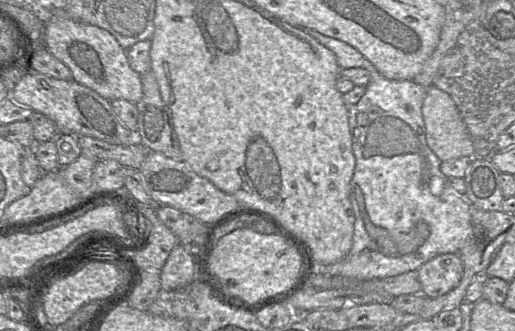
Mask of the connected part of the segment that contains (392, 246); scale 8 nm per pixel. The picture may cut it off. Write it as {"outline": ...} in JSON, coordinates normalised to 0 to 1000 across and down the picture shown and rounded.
{"outline":[[[584,88],[650,163],[660,208],[701,202],[718,221],[718,245],[707,287],[695,311],[676,323],[678,390],[689,471],[678,592],[689,653],[685,737],[664,785],[617,804],[616,816],[643,834],[720,846],[808,819],[854,767],[891,764],[915,701],[915,616],[901,589],[874,562],[870,535],[854,508],[858,486],[829,435],[819,317],[831,266],[802,242],[748,236],[715,178],[672,127],[608,88]]]}

